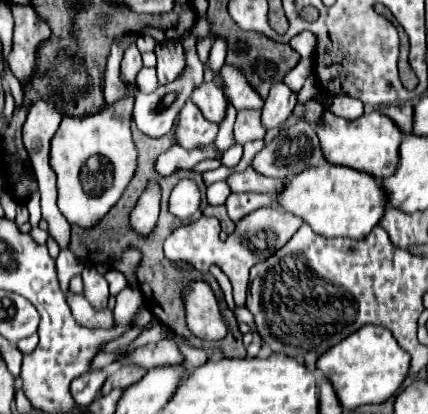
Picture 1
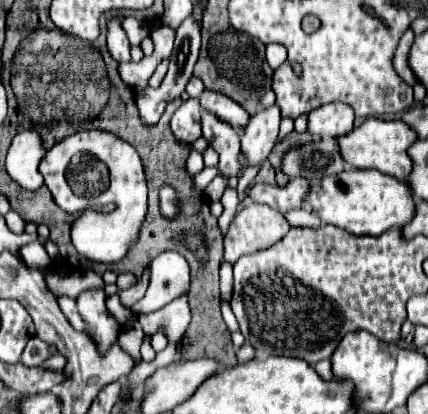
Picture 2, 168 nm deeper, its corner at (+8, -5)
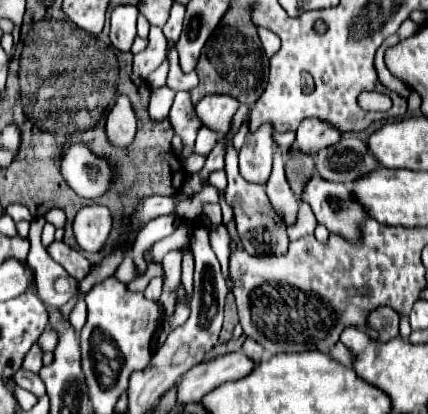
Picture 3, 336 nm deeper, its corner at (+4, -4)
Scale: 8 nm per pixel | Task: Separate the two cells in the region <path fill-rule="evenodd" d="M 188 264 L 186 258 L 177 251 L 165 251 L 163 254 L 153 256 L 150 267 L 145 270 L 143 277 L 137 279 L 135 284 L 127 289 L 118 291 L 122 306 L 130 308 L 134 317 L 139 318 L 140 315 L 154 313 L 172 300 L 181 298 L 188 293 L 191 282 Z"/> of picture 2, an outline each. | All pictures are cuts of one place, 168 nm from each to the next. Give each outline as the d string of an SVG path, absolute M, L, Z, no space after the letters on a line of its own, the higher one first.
M165 251L153 256L145 295L130 308L134 317L154 313L187 294L191 282L188 264L186 258L177 251Z
M146 269L143 277L137 279L135 284L129 286L125 290L119 290L118 296L120 297L120 302L122 306L126 308L131 308L136 302L139 302L145 295L147 286L149 284L149 269Z

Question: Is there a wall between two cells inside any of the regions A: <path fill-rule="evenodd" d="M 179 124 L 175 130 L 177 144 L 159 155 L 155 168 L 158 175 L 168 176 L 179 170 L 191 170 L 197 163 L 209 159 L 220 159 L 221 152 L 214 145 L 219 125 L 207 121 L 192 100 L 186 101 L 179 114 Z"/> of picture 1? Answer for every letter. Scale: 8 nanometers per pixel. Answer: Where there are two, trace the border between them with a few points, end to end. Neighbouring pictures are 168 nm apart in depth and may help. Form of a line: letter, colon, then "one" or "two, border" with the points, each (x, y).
A: two, border (176, 144), (180, 144), (188, 149), (213, 144)

